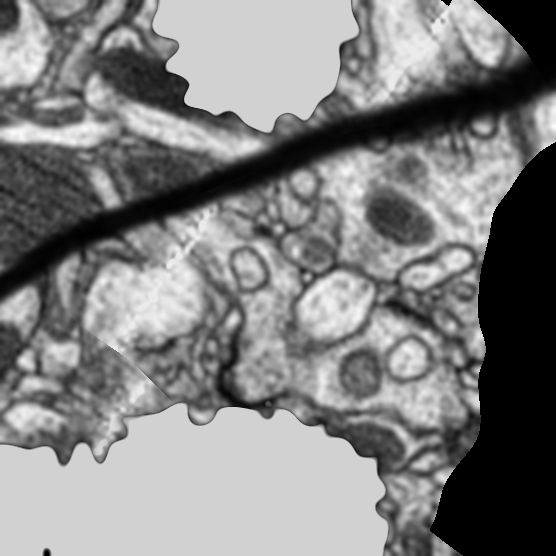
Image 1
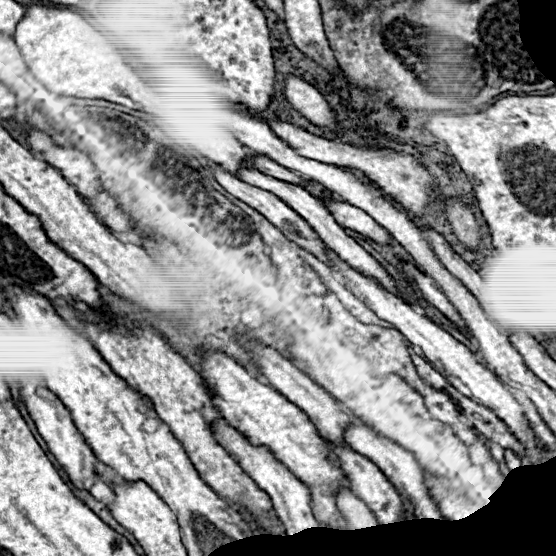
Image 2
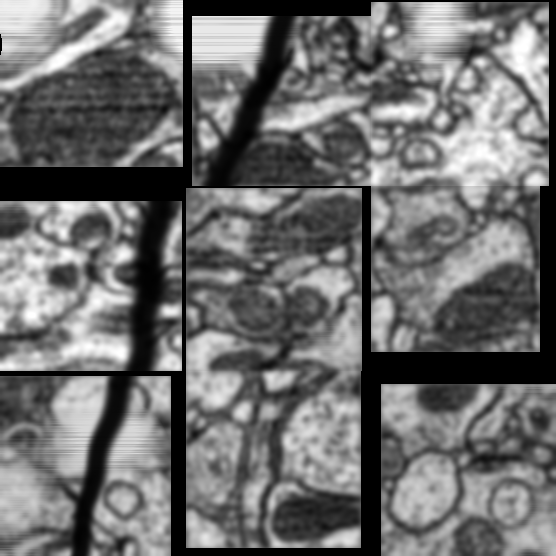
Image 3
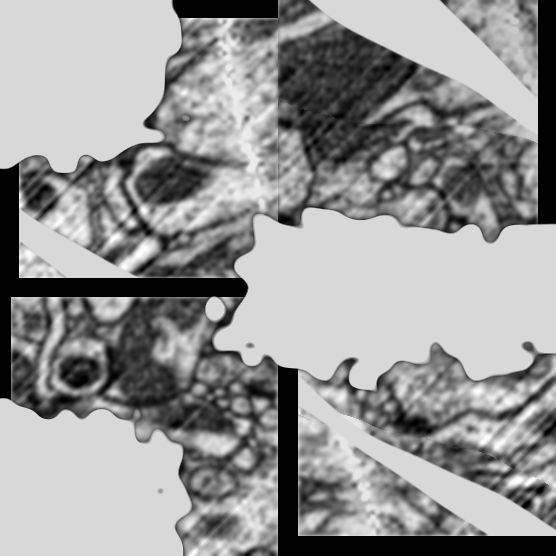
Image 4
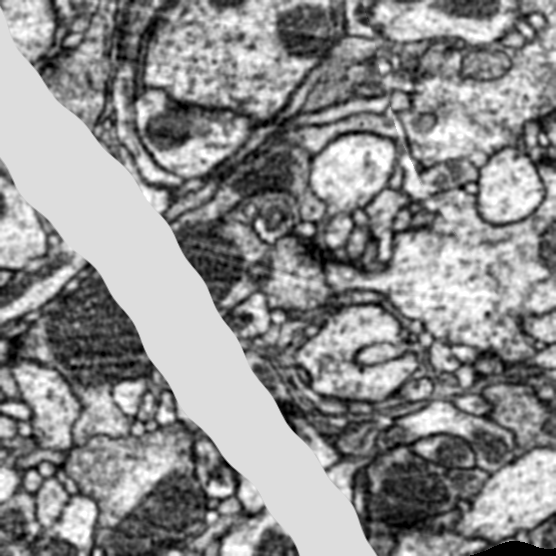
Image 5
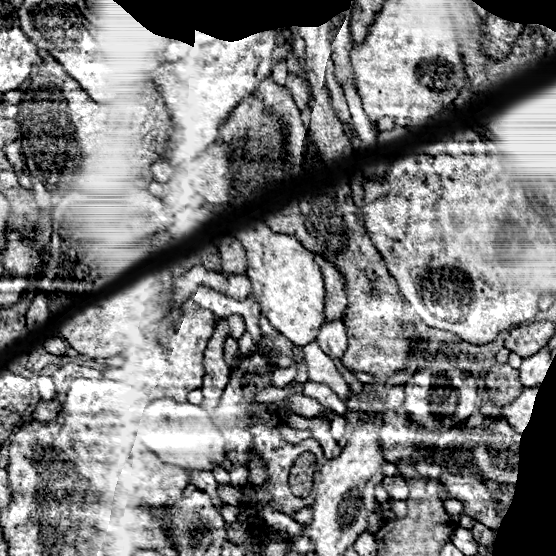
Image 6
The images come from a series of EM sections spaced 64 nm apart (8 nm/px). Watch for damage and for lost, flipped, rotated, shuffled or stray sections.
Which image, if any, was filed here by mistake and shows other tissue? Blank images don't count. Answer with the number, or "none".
2

